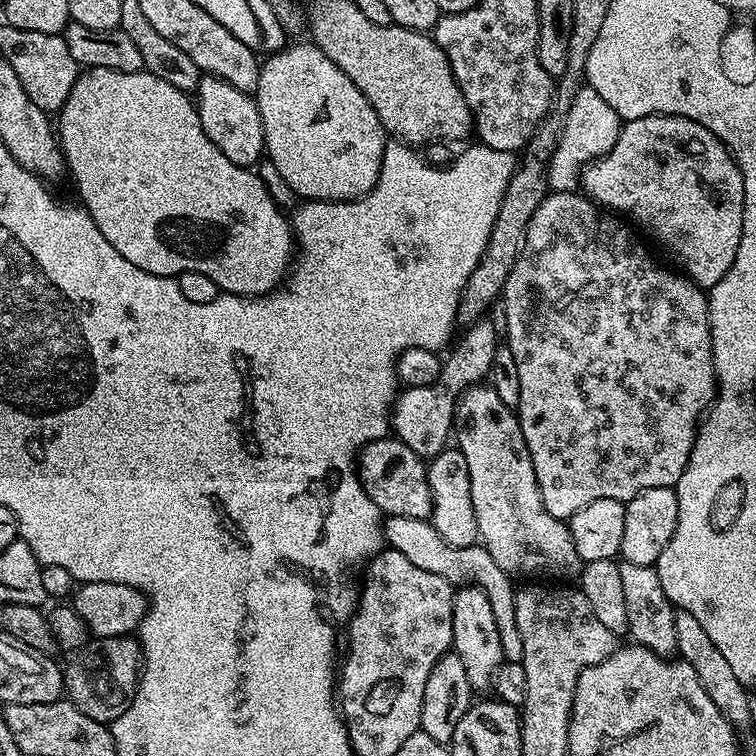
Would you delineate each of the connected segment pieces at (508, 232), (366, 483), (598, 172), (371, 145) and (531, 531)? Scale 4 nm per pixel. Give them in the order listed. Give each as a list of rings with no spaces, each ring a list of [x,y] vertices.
[[[532,156],[529,160],[519,161],[516,173],[510,178],[506,186],[506,194],[498,206],[498,218],[494,218],[494,226],[490,230],[490,238],[486,242],[486,250],[474,266],[474,274],[466,282],[466,286],[460,295],[456,322],[461,329],[467,330],[471,324],[481,323],[492,303],[501,299],[506,278],[510,278],[510,270],[514,268],[514,262],[520,257],[520,251],[524,249],[526,230],[530,226],[530,218],[534,218],[534,210],[544,201],[544,197],[550,191],[550,168],[538,157]]]
[[[385,438],[365,444],[358,456],[358,475],[366,494],[380,507],[385,517],[428,520],[432,514],[432,495],[428,466],[401,440]]]
[[[655,115],[630,120],[621,127],[620,133],[618,134],[618,142],[614,142],[612,149],[604,156],[601,156],[600,159],[593,160],[591,164],[583,169],[583,172],[583,195],[587,196],[589,200],[596,201],[597,204],[603,206],[605,209],[611,210],[613,213],[623,214],[625,217],[633,216],[646,231],[653,232],[676,255],[677,262],[681,264],[679,267],[682,269],[683,275],[687,276],[689,280],[699,284],[705,290],[711,290],[724,277],[725,273],[730,270],[730,266],[734,260],[734,254],[738,250],[738,242],[742,238],[744,183],[742,182],[740,167],[736,165],[732,153],[728,151],[728,148],[717,136],[710,134],[710,130],[706,130],[698,122],[687,120],[681,116]]]
[[[311,42],[285,46],[261,63],[254,99],[264,127],[266,158],[274,162],[286,184],[305,201],[343,202],[365,196],[376,184],[382,166],[386,133],[374,106],[366,102],[362,90],[322,54]]]
[[[473,386],[459,397],[455,419],[464,423],[458,428],[458,447],[470,470],[470,498],[474,498],[474,514],[478,518],[480,540],[490,558],[494,558],[494,562],[498,562],[498,566],[502,566],[502,570],[513,578],[519,578],[523,572],[575,577],[582,567],[580,555],[578,550],[574,550],[567,523],[549,514],[542,502],[538,478],[534,474],[534,462],[522,434],[519,415],[506,406],[502,398],[498,398],[491,386]]]

